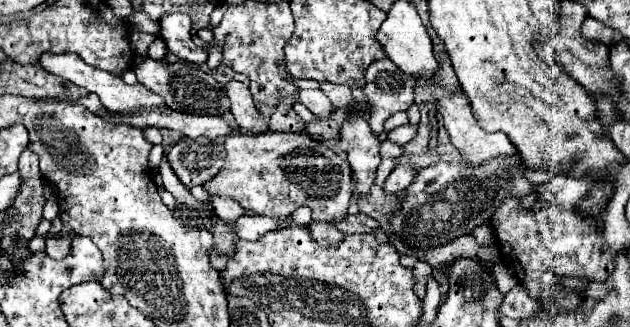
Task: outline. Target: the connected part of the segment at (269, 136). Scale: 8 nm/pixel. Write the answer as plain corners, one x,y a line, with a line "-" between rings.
265,132
259,136
251,134
233,134
225,140
225,168
209,180
209,184
203,184
203,188
209,194
231,198
237,204
241,204
245,210
253,210
257,214
269,216
269,218
287,218
295,208
309,206
313,210
313,220
327,220
337,222
347,214
349,202
351,202
351,168
349,162
337,156
331,148
325,144
313,140
307,134
281,134
281,132

